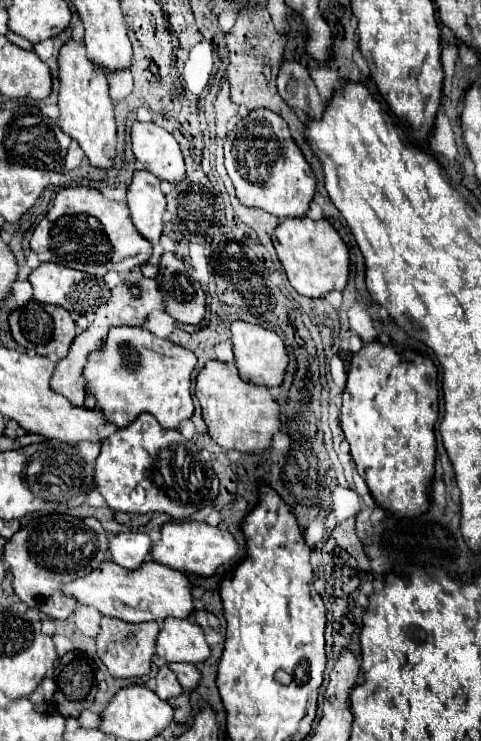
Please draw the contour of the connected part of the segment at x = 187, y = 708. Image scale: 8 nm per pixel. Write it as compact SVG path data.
M183 691L179 697L167 699L167 703L175 709L175 723L185 723L191 715L191 705L189 705L189 693Z

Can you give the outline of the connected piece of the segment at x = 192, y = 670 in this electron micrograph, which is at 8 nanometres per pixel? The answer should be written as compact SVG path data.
M183 665L183 667L179 667L179 671L173 671L173 673L177 675L179 683L181 683L183 689L187 689L187 691L195 689L197 683L199 683L199 679L201 679L199 669L197 669L195 665Z

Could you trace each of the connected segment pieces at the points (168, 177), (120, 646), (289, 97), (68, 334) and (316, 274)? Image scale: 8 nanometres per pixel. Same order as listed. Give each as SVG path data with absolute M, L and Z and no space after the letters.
M133 121L131 143L137 161L143 169L151 171L159 179L177 183L185 177L185 163L181 149L171 133L155 123Z
M103 617L101 619L101 631L97 635L97 653L109 673L117 677L141 677L149 673L151 667L151 655L155 653L155 637L159 633L157 623L123 623L121 619Z
M281 61L277 75L279 95L287 105L303 109L309 117L321 117L323 101L309 71L297 61Z
M29 301L25 307L13 309L9 313L9 325L11 325L11 335L27 351L35 351L37 355L51 357L51 359L63 359L69 351L69 345L75 337L75 321L71 319L69 311L59 309L57 305L43 305L39 301Z
M287 217L279 223L279 229L275 229L273 245L289 277L289 283L299 295L315 299L333 289L345 289L349 275L349 251L327 219L313 221L309 217Z

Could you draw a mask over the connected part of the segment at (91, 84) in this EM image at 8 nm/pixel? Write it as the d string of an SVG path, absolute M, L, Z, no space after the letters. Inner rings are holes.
M69 39L59 49L59 127L71 135L85 155L89 157L91 165L107 169L113 165L115 159L115 143L117 143L117 129L113 119L113 101L109 97L109 85L103 69L93 65L91 59L85 57L83 41Z

